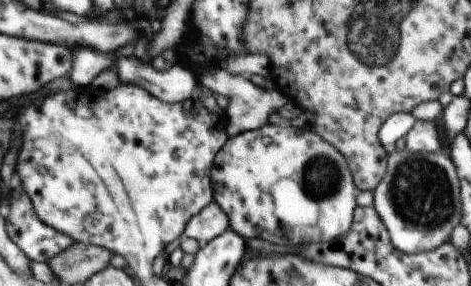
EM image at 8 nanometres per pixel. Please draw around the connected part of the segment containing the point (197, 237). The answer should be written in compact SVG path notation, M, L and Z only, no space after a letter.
M213 201L190 219L185 234L205 247L207 243L211 243L211 239L225 234L230 229L230 225L230 217L218 203Z

